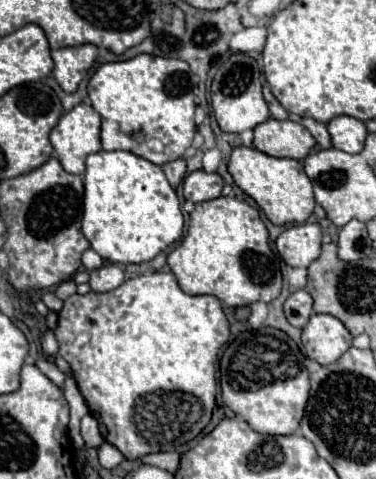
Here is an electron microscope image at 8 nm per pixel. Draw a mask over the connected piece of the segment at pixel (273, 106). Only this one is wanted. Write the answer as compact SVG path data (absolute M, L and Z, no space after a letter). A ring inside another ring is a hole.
M264 84L264 100L266 100L268 108L270 108L272 118L276 118L276 120L286 120L286 118L288 118L288 112L286 112L286 110L284 110L284 106L274 98L274 94L270 92L268 84Z

